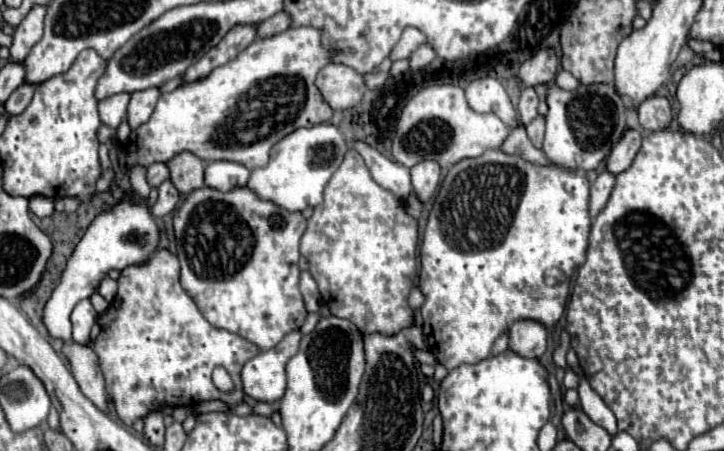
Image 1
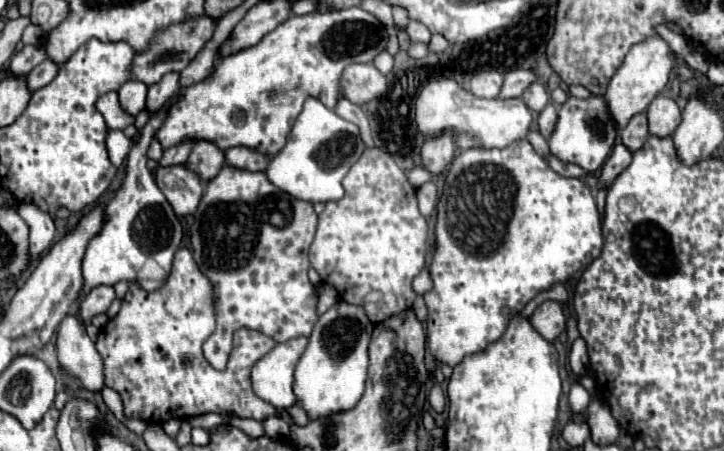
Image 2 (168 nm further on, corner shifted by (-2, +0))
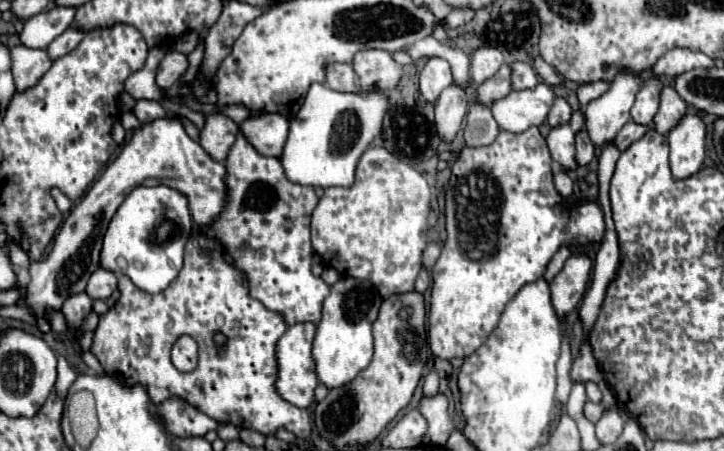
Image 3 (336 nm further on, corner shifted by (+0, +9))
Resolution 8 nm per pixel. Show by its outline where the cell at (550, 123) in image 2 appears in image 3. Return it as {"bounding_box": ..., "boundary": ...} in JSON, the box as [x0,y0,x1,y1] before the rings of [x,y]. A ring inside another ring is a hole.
{"bounding_box":[549,97,573,127],"boundary":[[[557,97],[551,111],[549,111],[549,125],[551,127],[559,127],[563,123],[567,123],[571,119],[571,113],[573,113],[573,107],[567,103],[567,99],[563,97]]]}

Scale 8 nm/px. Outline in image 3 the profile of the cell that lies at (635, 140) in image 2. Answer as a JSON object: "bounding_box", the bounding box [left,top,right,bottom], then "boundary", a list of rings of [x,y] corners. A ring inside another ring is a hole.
{"bounding_box":[631,77,661,123],"boundary":[[[651,77],[651,79],[645,79],[639,93],[637,93],[637,99],[635,99],[635,105],[631,109],[631,119],[637,121],[637,123],[651,123],[653,121],[653,115],[657,113],[657,107],[659,107],[659,95],[661,95],[661,79],[659,77]]]}

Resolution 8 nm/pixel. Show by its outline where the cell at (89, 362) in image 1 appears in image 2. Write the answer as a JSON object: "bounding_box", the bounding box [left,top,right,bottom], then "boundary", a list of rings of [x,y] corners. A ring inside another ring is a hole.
{"bounding_box":[57,314,105,392],"boundary":[[[75,314],[65,316],[59,324],[57,358],[59,364],[87,390],[99,392],[103,388],[105,374],[101,366],[101,354],[97,354],[95,342],[87,336],[81,320]]]}

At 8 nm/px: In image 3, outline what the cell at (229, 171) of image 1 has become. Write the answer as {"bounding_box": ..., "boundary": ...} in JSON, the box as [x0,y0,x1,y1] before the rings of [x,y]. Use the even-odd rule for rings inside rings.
{"bounding_box":[241,113,289,157],"boundary":[[[261,113],[241,123],[241,129],[261,155],[281,157],[289,135],[289,119],[281,113]]]}

